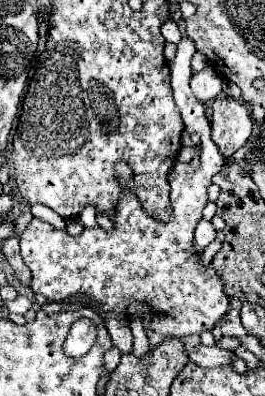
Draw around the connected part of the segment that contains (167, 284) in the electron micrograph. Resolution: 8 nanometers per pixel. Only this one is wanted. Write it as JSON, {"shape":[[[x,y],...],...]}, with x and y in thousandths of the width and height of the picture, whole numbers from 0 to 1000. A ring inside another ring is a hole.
{"shape":[[[694,93],[672,109],[672,134],[664,134],[657,154],[642,159],[653,247],[687,285],[694,328],[717,338],[751,338],[762,366],[755,422],[725,427],[709,412],[672,407],[642,432],[642,467],[649,467],[642,492],[657,492],[649,553],[642,558],[589,558],[551,533],[536,533],[521,503],[491,482],[498,477],[498,432],[475,412],[445,412],[438,442],[445,442],[445,457],[475,487],[468,487],[468,503],[445,513],[423,588],[400,588],[377,573],[355,573],[355,578],[317,578],[294,596],[272,596],[257,593],[249,583],[204,578],[189,563],[166,563],[151,553],[121,553],[106,563],[98,583],[83,588],[91,604],[75,609],[75,634],[83,634],[91,664],[121,684],[121,720],[113,725],[128,740],[151,740],[189,760],[242,760],[279,740],[309,740],[309,745],[325,740],[332,750],[347,750],[340,765],[392,770],[385,775],[392,785],[438,785],[475,811],[491,811],[513,795],[536,795],[551,821],[574,821],[589,836],[604,836],[619,846],[657,846],[657,851],[725,846],[725,841],[755,841],[770,831],[800,831],[808,816],[853,795],[868,755],[838,730],[830,699],[815,694],[815,684],[800,684],[800,674],[755,669],[755,649],[740,644],[740,629],[725,619],[732,573],[762,548],[770,518],[785,513],[777,477],[800,462],[800,442],[815,432],[830,432],[830,422],[853,412],[845,391],[823,381],[815,361],[800,356],[800,321],[777,295],[774,268],[747,250],[732,250],[725,225],[717,225],[717,194],[725,194],[717,149],[725,149],[732,129],[740,129],[732,109],[709,93]]]}

